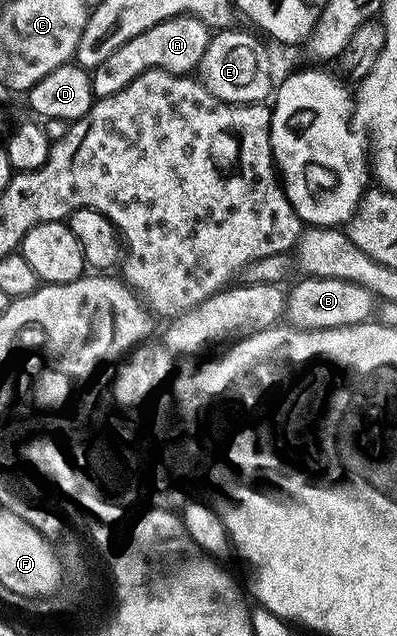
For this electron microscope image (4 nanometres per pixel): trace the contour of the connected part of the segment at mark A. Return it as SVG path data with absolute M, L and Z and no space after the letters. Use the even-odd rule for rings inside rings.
M195 16L168 18L148 30L144 30L144 34L136 34L136 38L124 42L124 46L120 46L120 50L116 50L110 57L104 58L104 62L100 62L100 66L92 69L95 97L101 98L116 94L120 90L124 90L124 86L136 82L136 78L140 78L140 74L153 68L179 74L193 73L204 58L205 51L208 50L211 35L212 29Z

